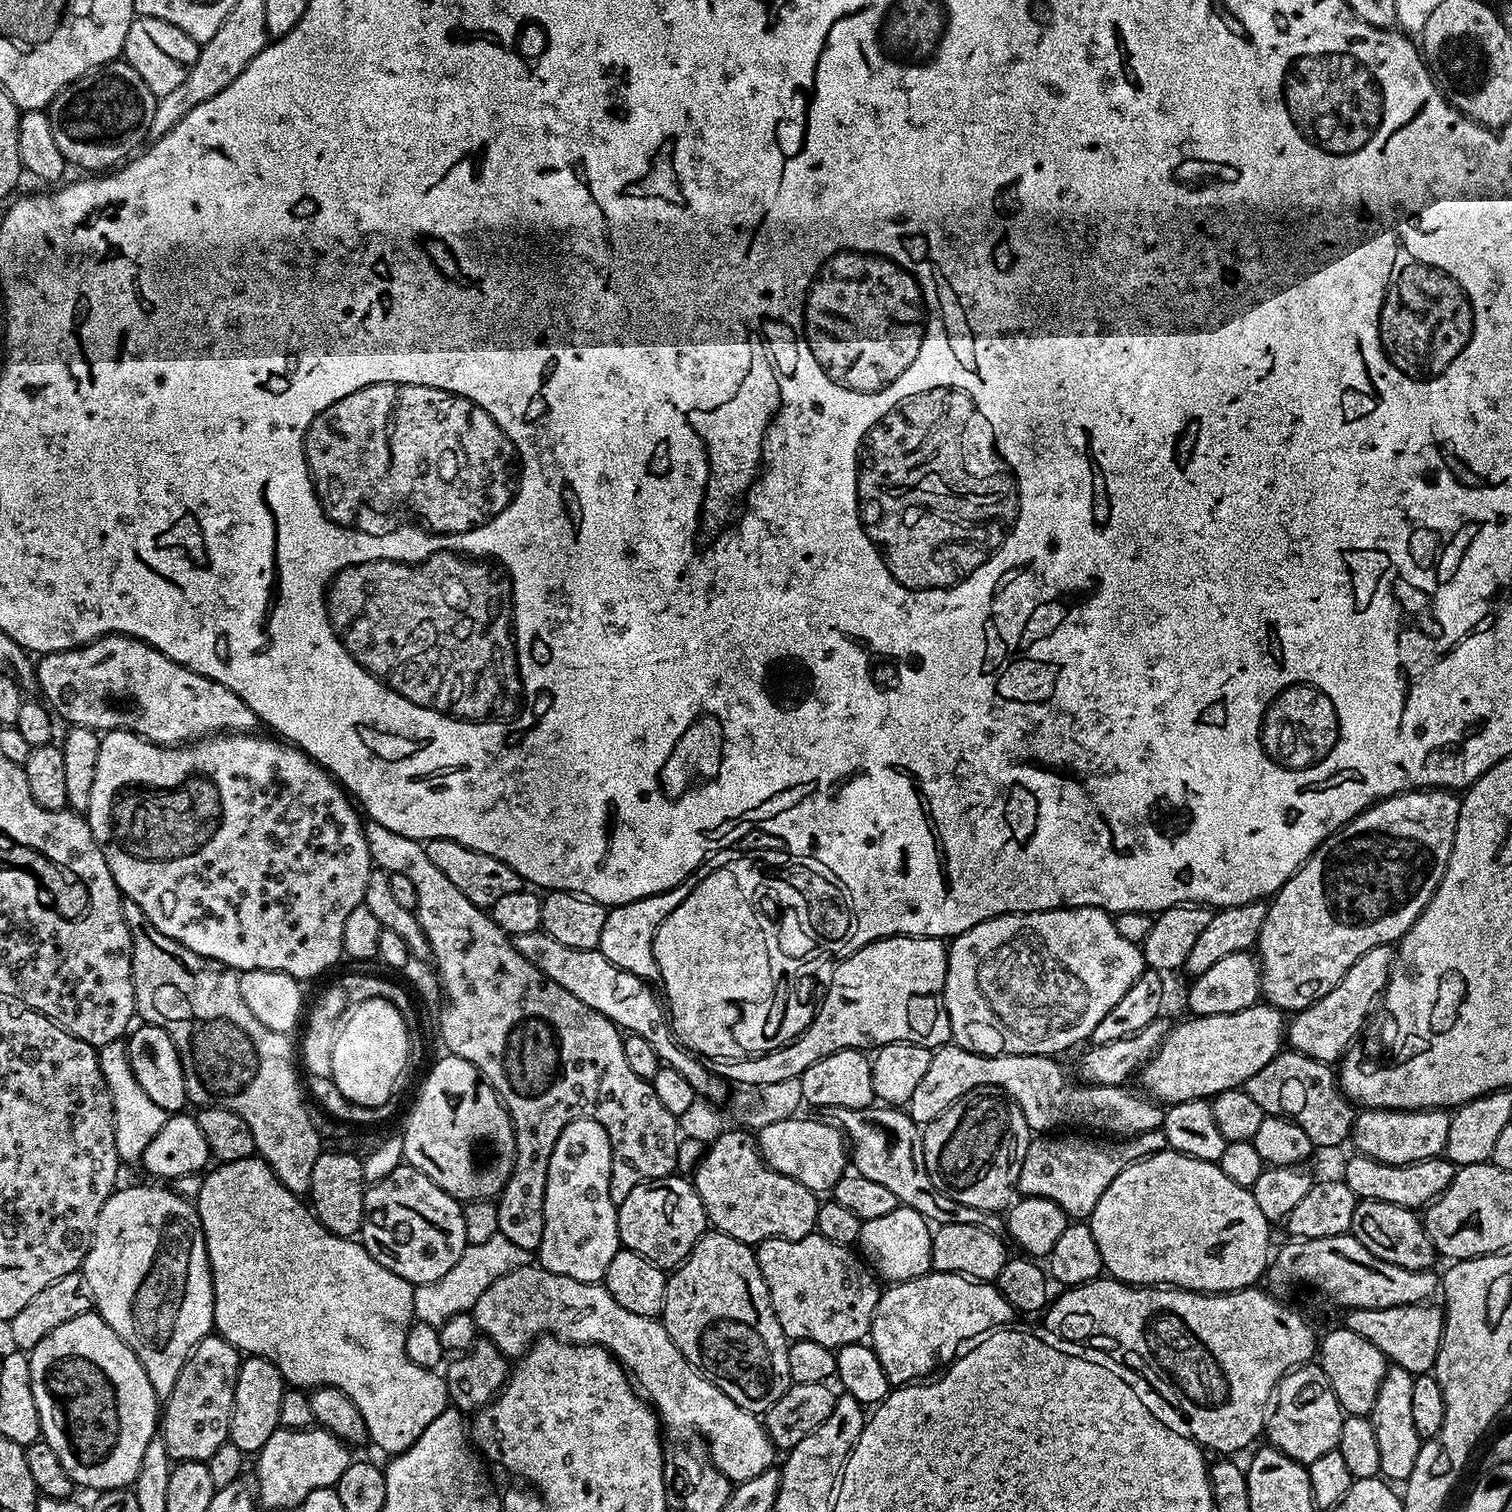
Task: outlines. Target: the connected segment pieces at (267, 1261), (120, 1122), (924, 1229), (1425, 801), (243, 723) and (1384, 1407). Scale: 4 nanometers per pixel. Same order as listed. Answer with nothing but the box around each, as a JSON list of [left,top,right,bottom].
[[195,1155,450,1454],[98,1039,166,1161],[857,1204,932,1283],[1258,788,1461,1014],[34,636,258,746],[1370,1367,1422,1482]]

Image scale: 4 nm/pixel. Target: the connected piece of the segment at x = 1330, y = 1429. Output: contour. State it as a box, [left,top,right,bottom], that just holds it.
[1266,1363,1345,1465]

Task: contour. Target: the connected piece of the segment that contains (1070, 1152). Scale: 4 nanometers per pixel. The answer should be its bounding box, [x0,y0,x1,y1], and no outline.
[1018,1130,1168,1218]

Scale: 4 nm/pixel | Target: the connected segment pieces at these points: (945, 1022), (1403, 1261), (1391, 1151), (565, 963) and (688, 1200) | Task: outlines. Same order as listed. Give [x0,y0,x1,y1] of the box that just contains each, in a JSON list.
[[715,936,952,1090],[1350,1200,1438,1272],[1350,1108,1450,1166],[514,930,674,1046],[616,1174,710,1270]]

